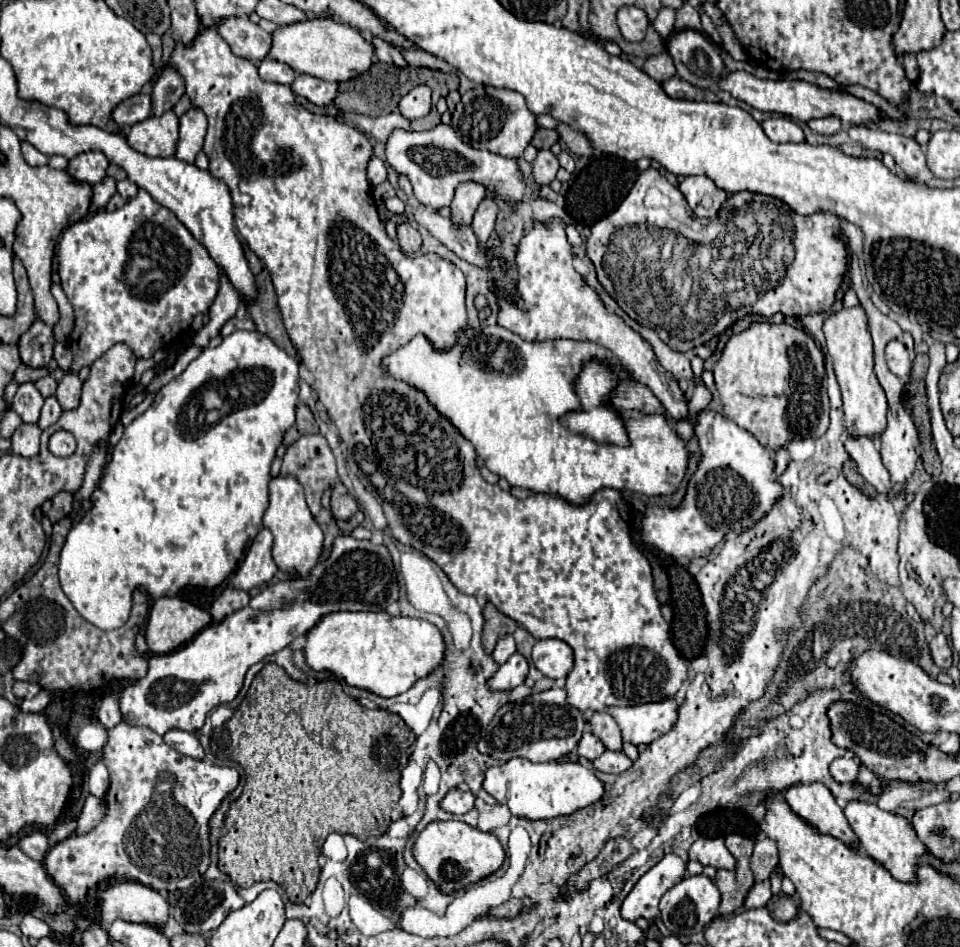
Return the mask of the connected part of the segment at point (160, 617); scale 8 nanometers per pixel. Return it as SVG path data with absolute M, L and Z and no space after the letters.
M160 598L152 604L146 642L154 654L168 654L186 644L212 622L212 616L182 598Z

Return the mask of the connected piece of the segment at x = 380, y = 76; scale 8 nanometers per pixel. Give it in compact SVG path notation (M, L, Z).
M374 62L368 72L364 72L358 78L352 78L348 82L340 82L340 92L336 96L336 106L342 112L356 112L356 114L366 114L366 116L382 116L388 112L394 112L398 108L398 102L402 96L406 96L414 86L426 84L432 90L432 112L426 118L426 124L422 124L422 130L436 128L440 124L440 114L436 112L436 102L448 94L446 86L446 74L440 74L436 70L428 68L396 68L394 64L382 64Z

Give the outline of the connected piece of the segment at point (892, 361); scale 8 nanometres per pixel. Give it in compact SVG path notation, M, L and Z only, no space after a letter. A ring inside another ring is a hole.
M892 340L886 346L886 362L888 362L888 368L890 368L892 374L896 374L902 382L908 382L910 370L912 370L912 362L910 362L906 346L902 342Z

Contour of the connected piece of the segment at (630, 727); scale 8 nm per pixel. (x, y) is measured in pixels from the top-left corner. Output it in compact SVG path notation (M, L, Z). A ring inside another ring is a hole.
M666 698L658 704L640 704L626 708L608 708L608 714L622 728L624 742L634 746L652 744L676 722L676 702Z

